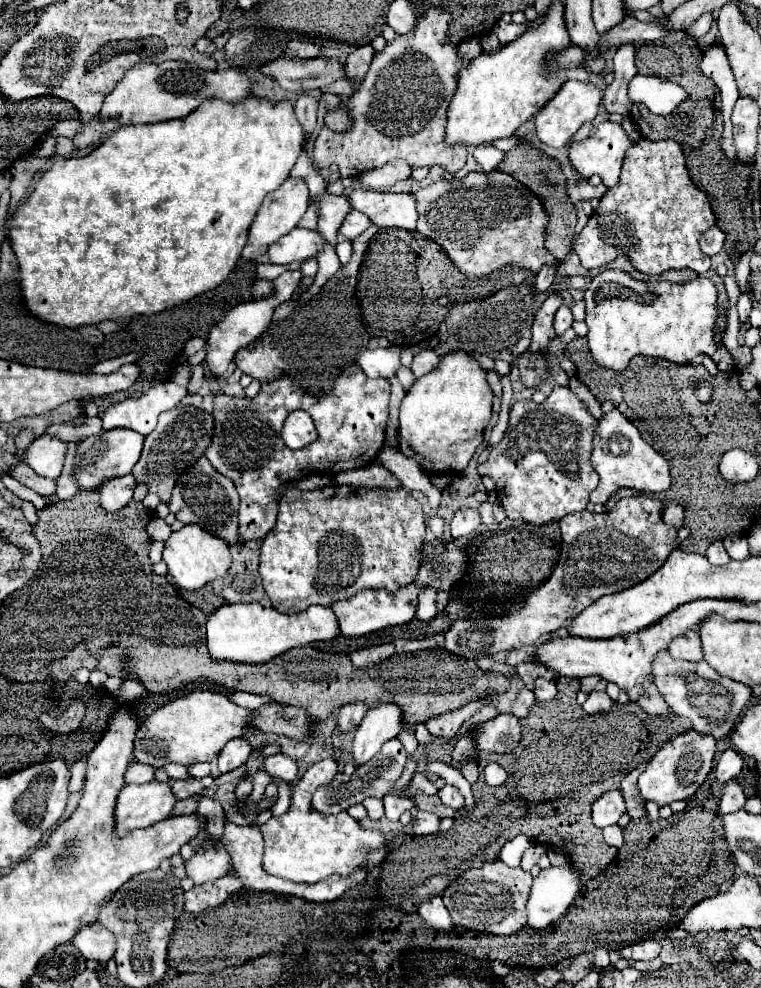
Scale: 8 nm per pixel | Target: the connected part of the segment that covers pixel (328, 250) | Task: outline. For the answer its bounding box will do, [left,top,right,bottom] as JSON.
[297,243,341,307]

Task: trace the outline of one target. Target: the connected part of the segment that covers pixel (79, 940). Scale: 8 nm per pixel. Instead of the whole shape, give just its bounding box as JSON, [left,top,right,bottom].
[71,923,115,963]

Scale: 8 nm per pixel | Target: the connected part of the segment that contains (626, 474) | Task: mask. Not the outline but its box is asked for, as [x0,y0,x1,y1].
[591,409,669,505]

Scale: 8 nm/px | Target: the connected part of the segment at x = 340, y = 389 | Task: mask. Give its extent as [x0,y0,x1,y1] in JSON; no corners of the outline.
[207,365,389,543]

